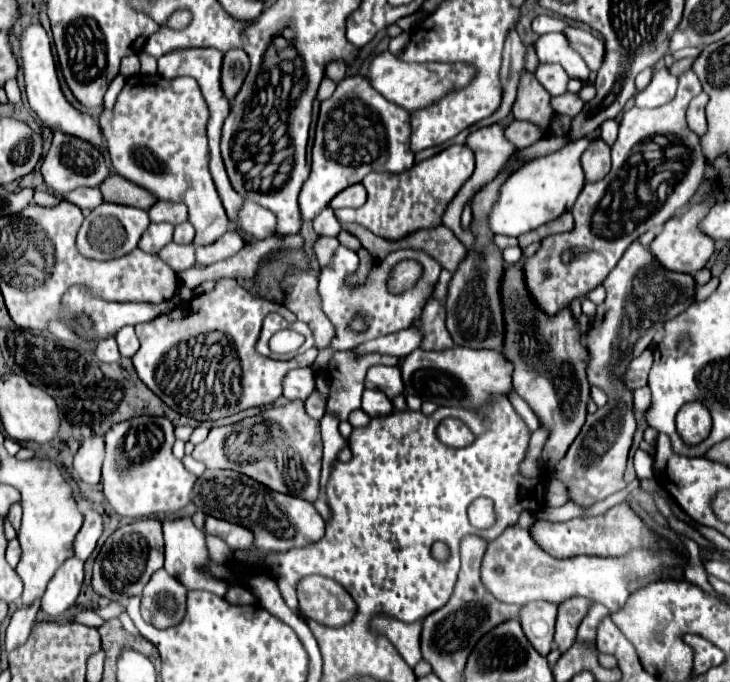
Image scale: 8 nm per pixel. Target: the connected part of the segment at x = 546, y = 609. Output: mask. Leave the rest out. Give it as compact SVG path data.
M532 602L524 604L520 612L520 624L524 628L524 634L542 656L548 656L552 646L556 608L556 604L548 602Z

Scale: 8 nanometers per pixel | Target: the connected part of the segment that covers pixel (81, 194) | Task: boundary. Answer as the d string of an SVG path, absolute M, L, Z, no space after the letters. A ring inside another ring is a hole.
M76 188L68 194L64 194L66 200L70 200L72 204L76 204L78 208L88 208L88 210L94 210L98 208L100 204L104 204L104 196L100 192L100 188Z

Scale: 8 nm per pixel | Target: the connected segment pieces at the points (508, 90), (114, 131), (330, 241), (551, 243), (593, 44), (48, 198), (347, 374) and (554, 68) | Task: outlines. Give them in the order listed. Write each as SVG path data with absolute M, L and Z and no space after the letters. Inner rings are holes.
M510 32L508 36L508 42L504 44L504 62L502 62L502 80L504 80L504 100L502 100L502 106L490 116L490 118L484 118L480 122L476 122L472 128L467 128L464 132L460 132L456 138L452 139L452 144L464 144L466 136L480 128L480 126L490 126L490 124L496 124L496 122L502 122L508 118L510 110L512 110L512 104L516 100L516 90L518 90L518 84L520 84L520 76L526 68L526 52L528 48L534 46L534 44L526 44L520 40L520 36L516 32Z
M158 74L130 76L114 110L104 110L100 116L114 170L126 180L152 190L158 200L184 202L188 206L188 220L196 228L196 246L214 244L228 232L228 218L208 172L206 120L208 106L196 80L160 80Z
M322 236L322 238L316 240L314 252L316 252L316 256L318 256L320 266L328 264L328 260L330 260L330 256L332 256L332 252L334 252L334 248L336 248L338 244L340 244L338 238L326 238L326 236Z
M686 70L678 76L678 92L672 102L652 110L630 108L624 112L618 140L612 146L612 170L606 174L604 180L596 184L586 184L584 190L580 192L576 204L572 206L574 230L548 236L546 240L542 240L540 250L526 260L524 272L528 276L528 290L532 292L532 296L536 296L536 302L540 302L540 308L544 308L544 312L556 314L560 308L568 306L574 298L586 296L592 288L602 284L602 280L618 264L626 248L640 234L644 234L652 226L662 226L694 196L704 176L706 158L700 146L700 138L686 124L686 108L690 100L700 92L702 92L702 84L698 76L694 74L694 70ZM666 146L670 146L672 164L670 164L670 156L664 154Z
M568 28L568 32L564 32L568 36L568 40L572 40L572 46L584 56L584 62L588 64L590 70L598 72L602 68L604 62L604 54L606 54L606 44L602 38L596 38L594 34L580 30L580 28Z
M36 190L36 192L34 192L34 202L40 204L40 206L56 206L60 200L58 200L58 196L54 196L54 194L50 194L50 192Z
M352 350L334 352L332 360L326 366L326 372L330 378L330 394L328 394L326 414L334 416L342 422L342 420L348 420L352 410L360 408L365 389L366 368L376 362L396 366L400 362L400 358L388 356L388 354L358 356Z
M540 64L536 70L536 78L550 92L550 96L566 94L566 86L570 80L560 64Z

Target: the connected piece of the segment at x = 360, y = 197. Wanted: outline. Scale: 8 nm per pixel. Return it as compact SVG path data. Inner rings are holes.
M354 184L352 188L346 188L344 192L336 194L330 202L330 206L336 210L336 208L344 208L344 206L350 206L350 208L358 208L366 202L366 190L362 184Z

